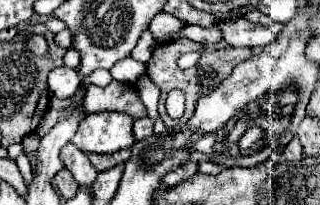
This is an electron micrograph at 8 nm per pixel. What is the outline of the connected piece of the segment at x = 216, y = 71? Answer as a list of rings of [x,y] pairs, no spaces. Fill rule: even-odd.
[[[180,37],[180,39],[174,39],[174,41],[166,41],[166,43],[156,45],[154,51],[152,51],[152,57],[150,57],[148,65],[146,65],[146,71],[148,71],[150,81],[160,87],[158,111],[160,111],[160,117],[162,117],[164,125],[176,127],[176,125],[186,123],[186,121],[194,115],[194,107],[196,107],[198,99],[200,99],[204,93],[210,93],[210,89],[214,89],[214,85],[220,85],[220,83],[232,73],[232,69],[234,69],[238,63],[242,63],[242,61],[246,61],[246,59],[250,59],[250,57],[252,57],[252,49],[248,49],[248,47],[246,47],[246,49],[216,49],[216,51],[206,51],[202,45],[198,45],[198,43],[194,43],[194,41],[186,39],[186,37]],[[188,51],[198,51],[198,53],[200,53],[200,61],[198,61],[194,67],[190,67],[190,69],[180,69],[180,67],[176,65],[178,55],[180,55],[180,53],[188,53]],[[172,89],[180,89],[180,91],[184,91],[184,95],[186,95],[186,111],[184,111],[184,115],[182,115],[182,121],[170,119],[168,113],[166,113],[166,107],[164,107],[166,95],[168,95]]]

